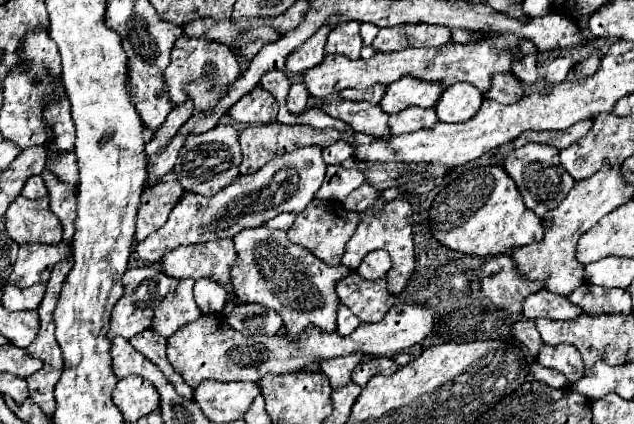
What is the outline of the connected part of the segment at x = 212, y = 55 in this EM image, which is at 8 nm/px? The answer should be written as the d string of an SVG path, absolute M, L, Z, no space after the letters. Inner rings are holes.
M180 37L172 49L172 63L164 73L166 85L170 89L170 99L174 101L174 105L178 107L184 101L192 99L196 111L206 111L210 107L216 107L220 99L226 95L226 89L238 77L240 77L240 65L230 47L210 41L206 37L200 39Z

